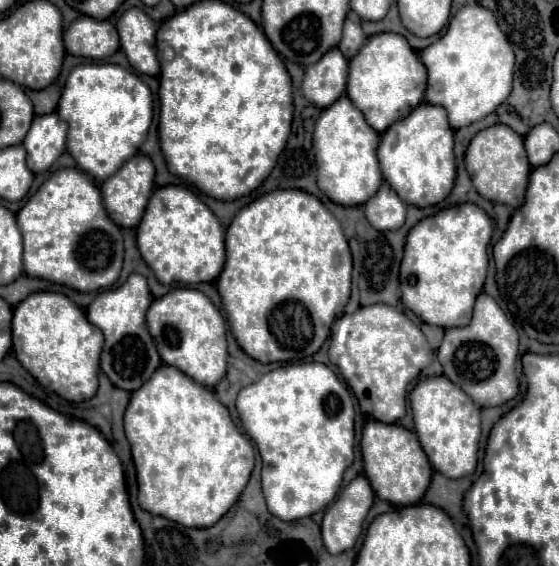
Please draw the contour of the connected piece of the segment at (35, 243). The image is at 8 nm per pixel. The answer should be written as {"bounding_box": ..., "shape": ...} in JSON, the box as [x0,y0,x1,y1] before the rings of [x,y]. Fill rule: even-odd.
{"bounding_box":[17,171,123,291],"shape":[[[55,171],[17,213],[17,225],[23,235],[23,265],[29,277],[39,277],[51,283],[67,285],[75,291],[97,291],[117,281],[123,265],[123,235],[121,229],[107,217],[101,193],[93,177],[85,175],[85,171]]]}

